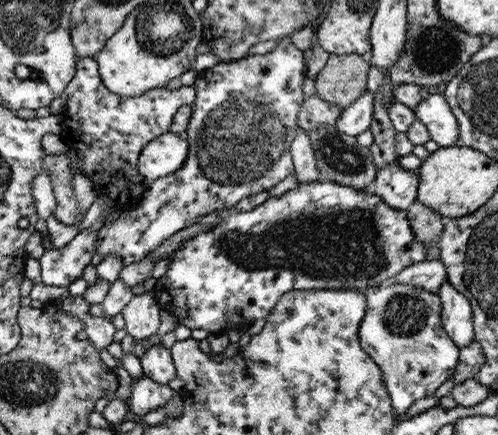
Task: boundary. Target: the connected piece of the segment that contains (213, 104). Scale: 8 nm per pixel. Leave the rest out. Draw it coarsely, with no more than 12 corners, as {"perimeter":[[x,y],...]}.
{"perimeter":[[290,36],[200,71],[188,159],[99,230],[138,262],[294,172]]}

